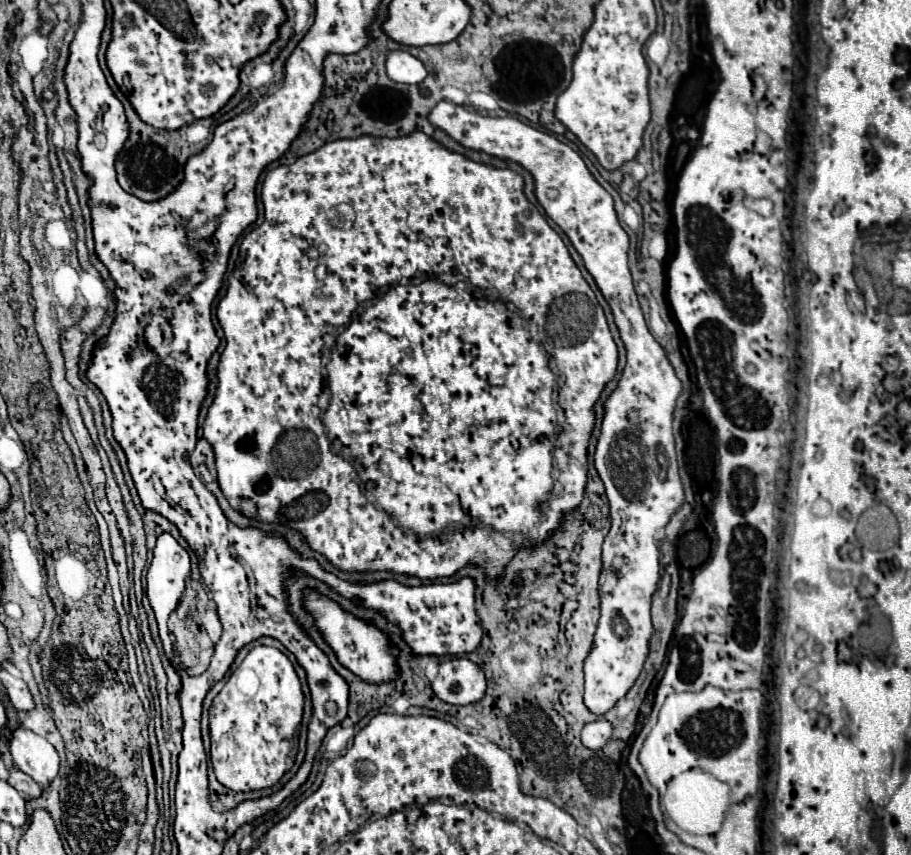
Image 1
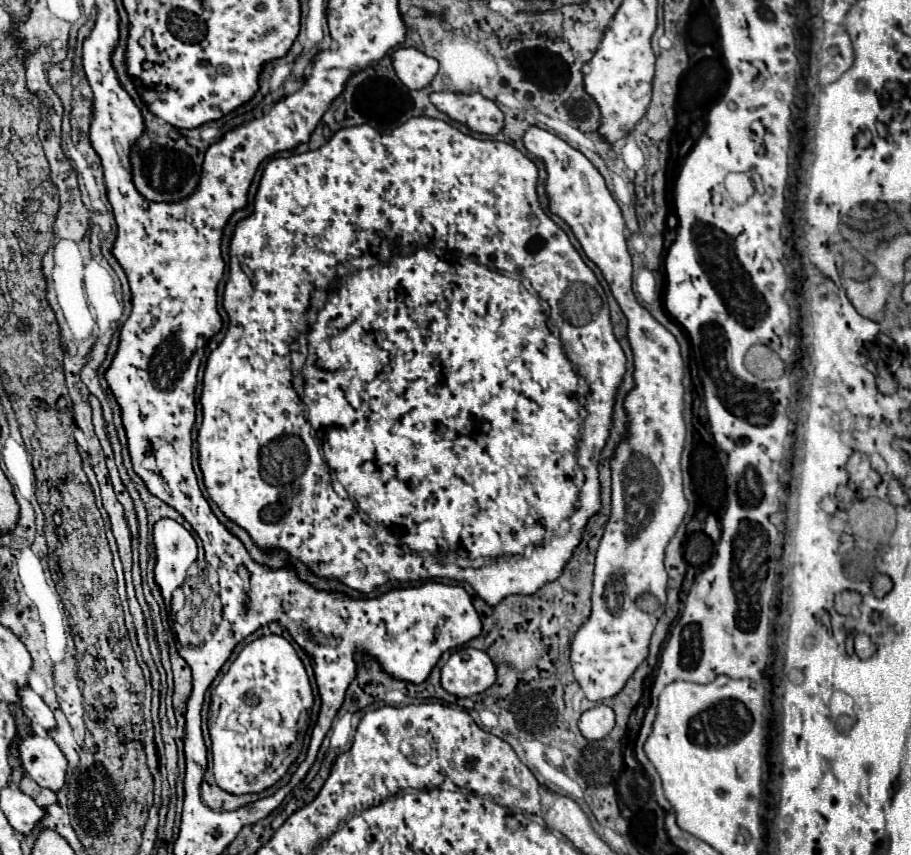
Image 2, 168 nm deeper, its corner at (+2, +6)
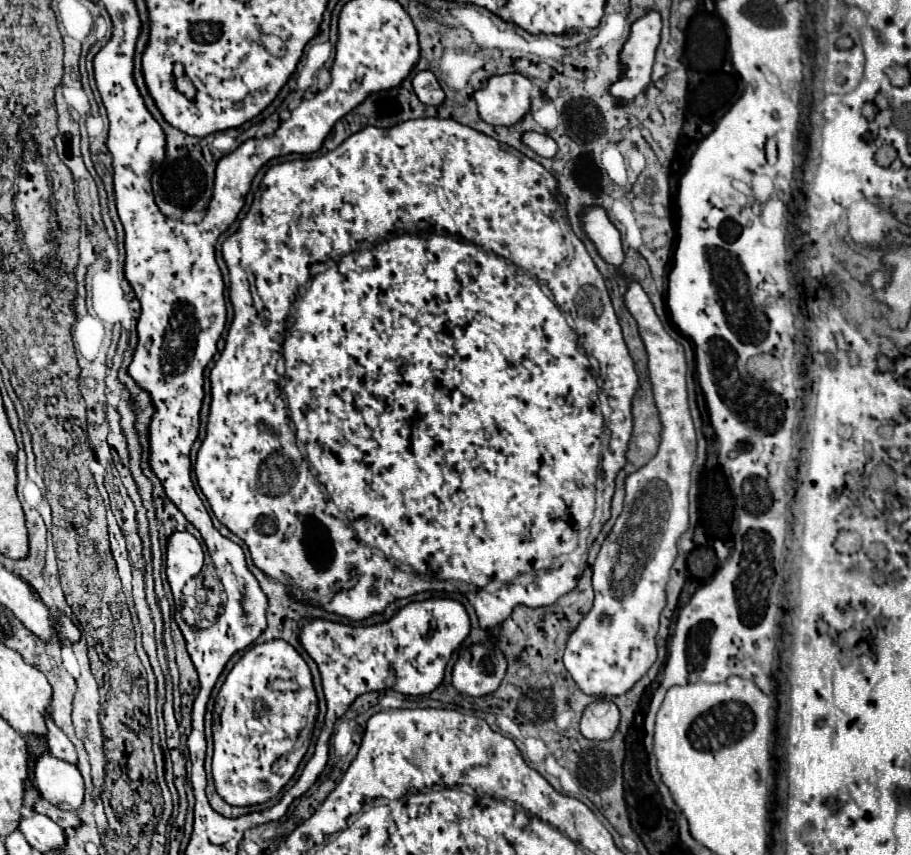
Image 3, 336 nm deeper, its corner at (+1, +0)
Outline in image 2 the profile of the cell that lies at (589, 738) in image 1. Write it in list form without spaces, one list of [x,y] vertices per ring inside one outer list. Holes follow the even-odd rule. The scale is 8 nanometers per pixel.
[[[598,705],[590,711],[584,711],[578,721],[578,727],[580,733],[590,741],[604,739],[614,727],[614,711],[606,705]]]

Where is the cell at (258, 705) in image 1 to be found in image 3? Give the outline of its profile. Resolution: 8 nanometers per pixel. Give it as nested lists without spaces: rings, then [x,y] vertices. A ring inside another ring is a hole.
[[[283,639],[249,649],[227,675],[213,721],[213,781],[229,805],[249,807],[273,799],[295,775],[313,737],[319,705],[305,659]]]

